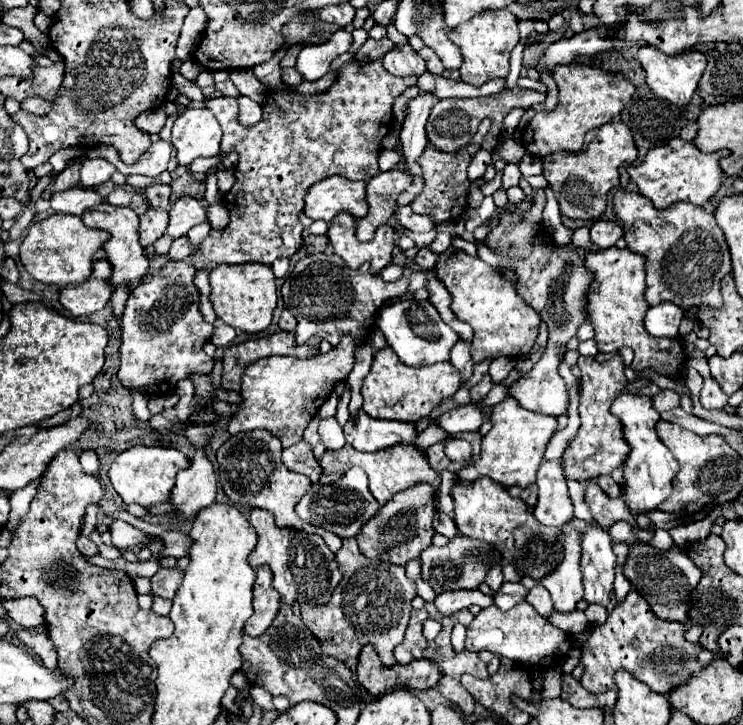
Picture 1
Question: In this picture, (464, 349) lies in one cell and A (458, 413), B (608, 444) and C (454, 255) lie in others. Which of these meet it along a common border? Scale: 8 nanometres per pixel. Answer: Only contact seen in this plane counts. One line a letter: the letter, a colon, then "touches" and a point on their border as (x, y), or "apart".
A: apart
B: apart
C: touches (470, 353)

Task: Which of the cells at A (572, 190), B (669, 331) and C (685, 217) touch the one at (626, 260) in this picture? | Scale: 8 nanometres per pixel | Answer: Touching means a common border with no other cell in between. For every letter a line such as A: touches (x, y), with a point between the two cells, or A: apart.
A: apart
B: touches (653, 335)
C: touches (645, 273)

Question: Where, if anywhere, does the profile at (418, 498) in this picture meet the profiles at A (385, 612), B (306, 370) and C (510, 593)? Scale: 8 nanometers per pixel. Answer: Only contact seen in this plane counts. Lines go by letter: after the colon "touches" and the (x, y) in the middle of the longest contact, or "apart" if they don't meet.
A: touches (375, 558)
B: apart
C: apart

